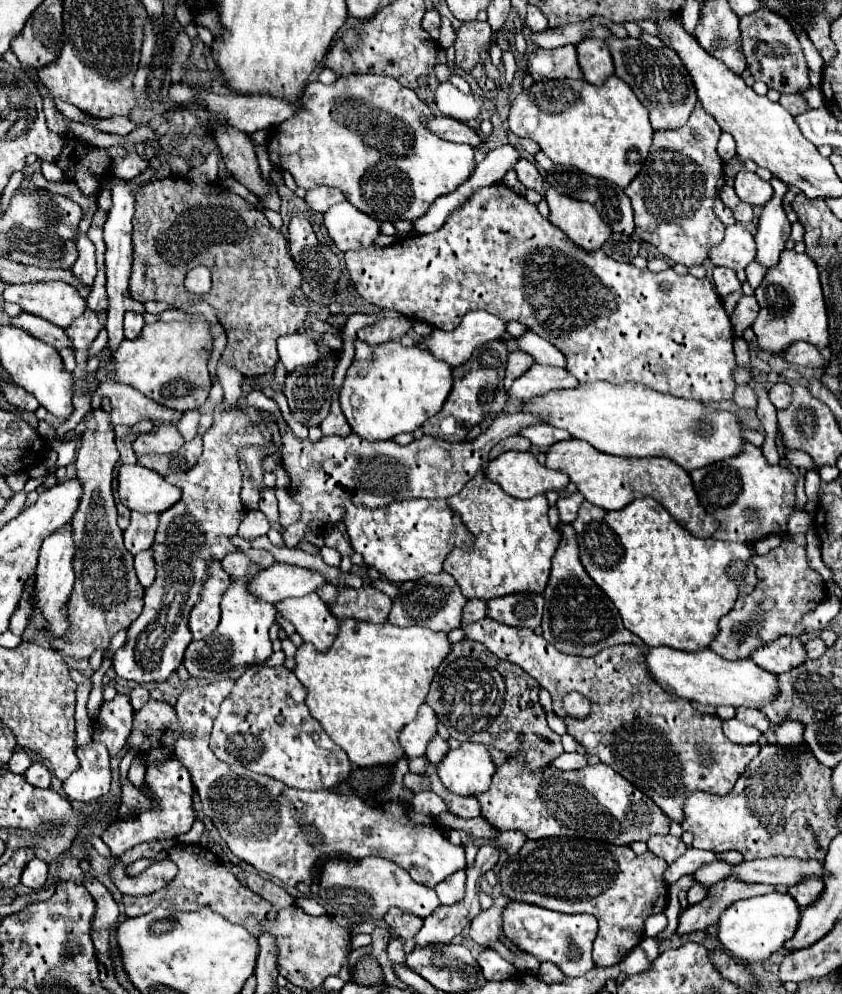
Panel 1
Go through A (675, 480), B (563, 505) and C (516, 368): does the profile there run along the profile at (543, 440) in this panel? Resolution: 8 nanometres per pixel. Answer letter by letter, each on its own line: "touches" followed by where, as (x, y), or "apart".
A: touches (558, 441)
B: apart
C: apart

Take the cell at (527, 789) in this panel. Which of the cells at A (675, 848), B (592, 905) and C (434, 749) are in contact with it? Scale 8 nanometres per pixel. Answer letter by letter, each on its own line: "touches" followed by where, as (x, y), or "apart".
A: touches (658, 834)
B: touches (604, 841)
C: apart

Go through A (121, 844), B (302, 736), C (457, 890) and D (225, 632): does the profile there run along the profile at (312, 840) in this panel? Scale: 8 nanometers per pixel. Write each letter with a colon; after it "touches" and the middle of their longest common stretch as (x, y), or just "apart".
A: touches (186, 770)
B: touches (248, 768)
C: touches (450, 875)
D: touches (212, 679)

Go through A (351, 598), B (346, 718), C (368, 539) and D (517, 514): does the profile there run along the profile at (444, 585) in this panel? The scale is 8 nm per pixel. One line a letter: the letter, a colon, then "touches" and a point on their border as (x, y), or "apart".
A: touches (390, 609)
B: touches (416, 625)
C: touches (420, 577)
D: touches (456, 583)

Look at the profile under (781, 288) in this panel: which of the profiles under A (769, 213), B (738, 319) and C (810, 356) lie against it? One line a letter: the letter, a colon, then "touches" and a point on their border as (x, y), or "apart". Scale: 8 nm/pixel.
A: touches (777, 262)
B: touches (757, 310)
C: touches (801, 341)

